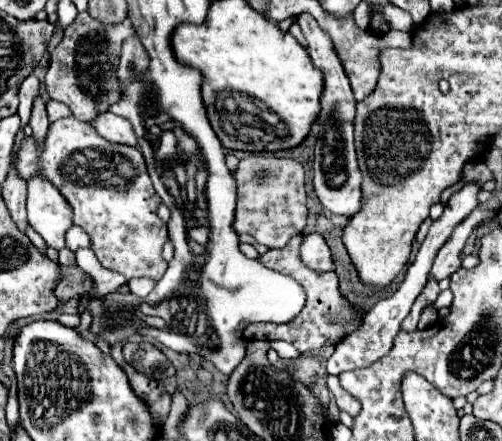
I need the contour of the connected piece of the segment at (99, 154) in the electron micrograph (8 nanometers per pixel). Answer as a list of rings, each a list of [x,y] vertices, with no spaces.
[[[74,116],[56,120],[50,124],[44,150],[34,148],[34,138],[26,136],[26,146],[22,146],[22,156],[18,156],[18,172],[28,180],[32,174],[42,172],[68,200],[74,212],[74,224],[82,226],[90,236],[90,248],[106,270],[124,274],[126,282],[132,278],[150,278],[160,280],[166,272],[166,260],[162,258],[162,246],[168,240],[166,224],[156,216],[156,208],[160,204],[158,194],[152,188],[152,180],[146,172],[146,162],[142,152],[134,146],[118,146],[104,140],[92,124],[76,120]]]

